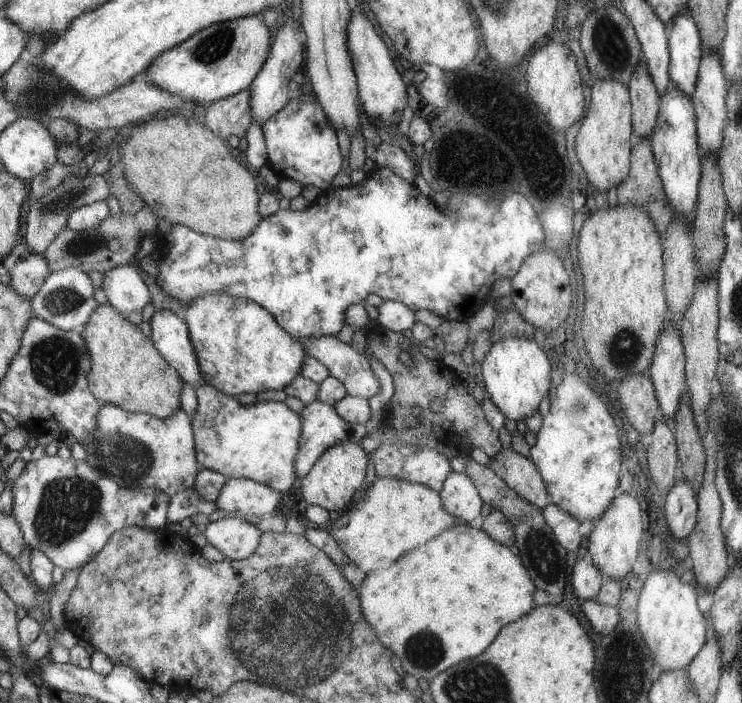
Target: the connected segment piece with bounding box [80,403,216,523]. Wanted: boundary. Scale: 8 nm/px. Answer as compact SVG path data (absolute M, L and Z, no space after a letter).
M101 404L96 414L96 427L92 439L86 445L80 443L87 452L85 462L97 472L116 479L121 486L155 487L170 496L168 522L180 522L185 517L195 514L211 515L216 509L214 502L207 502L196 494L194 480L199 471L196 461L195 437L192 433L191 418L181 408L171 416L160 419L145 413L130 413L117 405Z

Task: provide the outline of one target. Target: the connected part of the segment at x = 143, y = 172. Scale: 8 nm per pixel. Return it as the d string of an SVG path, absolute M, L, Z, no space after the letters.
M173 114L168 118L150 119L140 125L135 124L119 152L129 190L135 192L145 206L150 206L157 218L163 218L171 225L179 224L213 238L241 240L260 222L253 176L235 164L225 144L209 127L199 124L193 118Z

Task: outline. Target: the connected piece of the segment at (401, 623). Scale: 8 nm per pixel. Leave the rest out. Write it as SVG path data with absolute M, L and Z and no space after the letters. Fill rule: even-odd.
M457 522L413 552L400 556L387 568L366 573L357 590L364 619L377 630L381 644L393 648L403 672L429 682L451 664L479 655L496 638L501 627L532 609L536 585L520 557L511 553L509 547L494 541L481 529ZM405 646L411 660L409 664L413 666L405 666Z

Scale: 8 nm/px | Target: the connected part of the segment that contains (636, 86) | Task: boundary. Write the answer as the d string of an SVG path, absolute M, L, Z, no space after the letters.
M639 65L638 72L629 79L629 96L632 97L632 125L636 139L651 136L656 126L660 95L652 83L647 65Z

